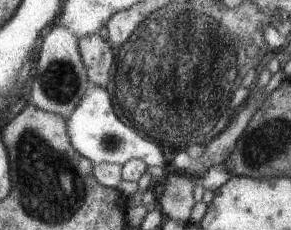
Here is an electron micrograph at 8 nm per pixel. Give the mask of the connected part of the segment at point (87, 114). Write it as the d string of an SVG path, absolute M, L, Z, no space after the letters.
M93 85L66 117L66 132L73 149L93 164L122 165L131 158L147 161L148 164L163 164L161 151L115 115L109 89L101 89L99 85Z

